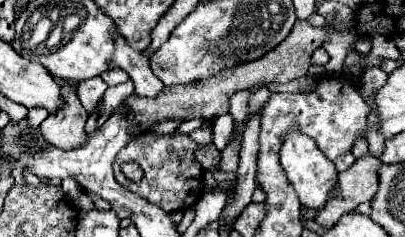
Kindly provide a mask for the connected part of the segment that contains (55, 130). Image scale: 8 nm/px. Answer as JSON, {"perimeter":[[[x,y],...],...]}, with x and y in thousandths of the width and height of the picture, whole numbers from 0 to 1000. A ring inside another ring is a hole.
{"perimeter":[[[168,350],[153,359],[158,384],[158,451],[148,468],[123,477],[104,527],[99,527],[99,561],[109,570],[109,586],[119,586],[133,620],[148,620],[158,637],[202,620],[212,603],[212,502],[217,477],[207,468],[188,376]]]}

